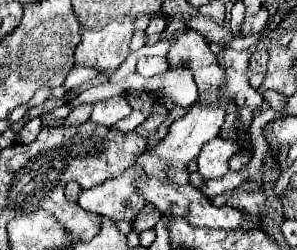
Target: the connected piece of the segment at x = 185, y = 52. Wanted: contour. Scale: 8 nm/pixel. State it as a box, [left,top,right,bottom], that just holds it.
[168,29,224,103]

